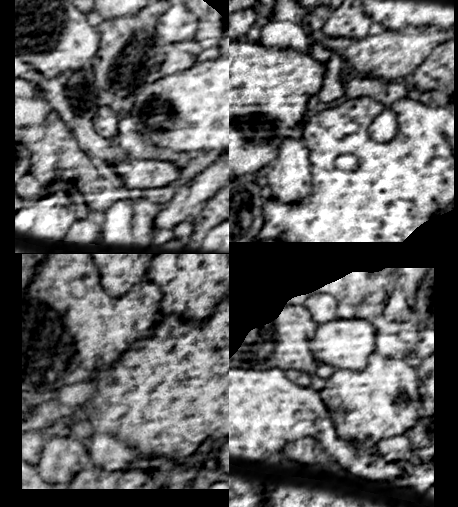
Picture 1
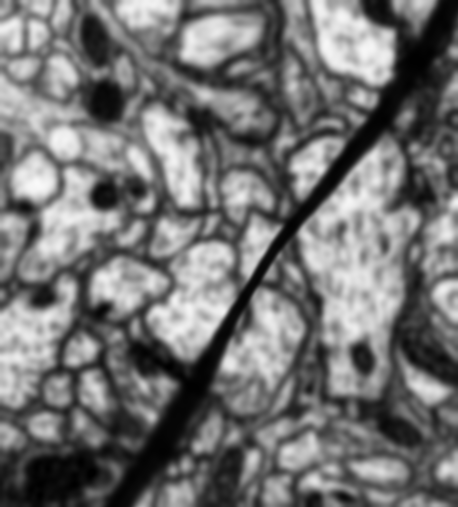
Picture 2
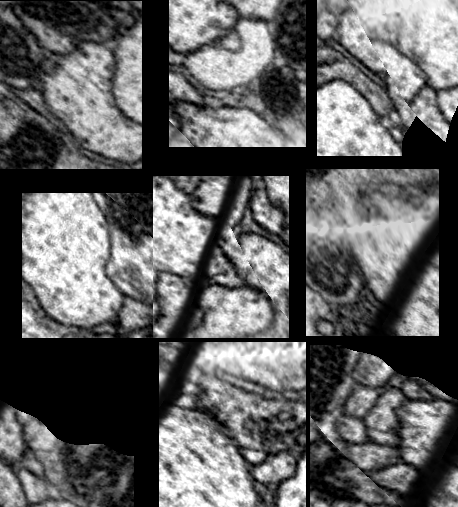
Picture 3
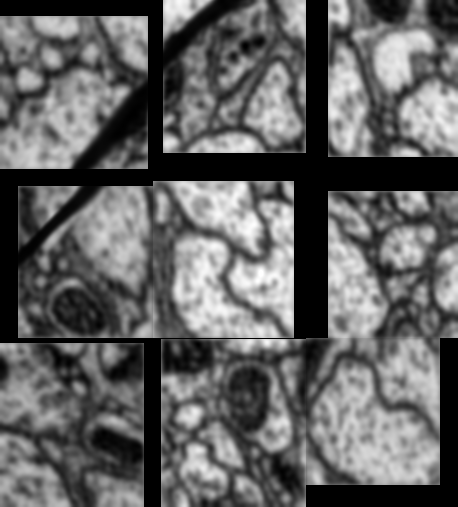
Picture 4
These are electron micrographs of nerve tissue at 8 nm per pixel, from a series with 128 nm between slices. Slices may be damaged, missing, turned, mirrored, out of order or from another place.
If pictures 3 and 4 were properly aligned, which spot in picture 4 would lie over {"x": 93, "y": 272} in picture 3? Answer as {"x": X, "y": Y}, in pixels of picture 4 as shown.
{"x": 375, "y": 405}

